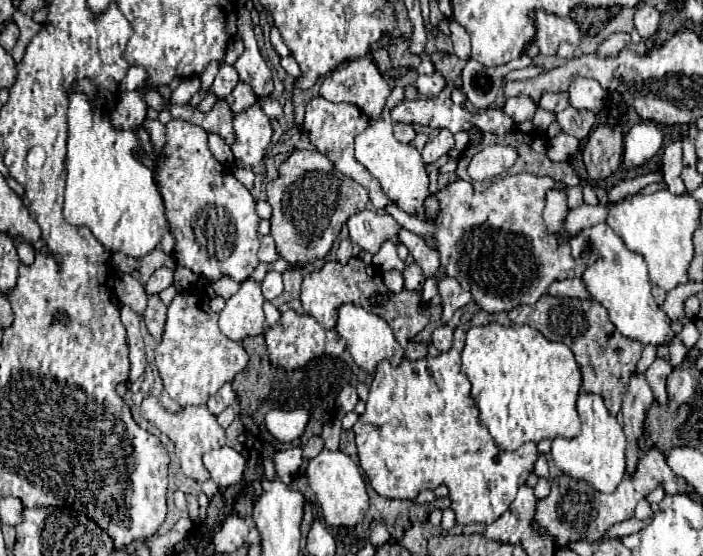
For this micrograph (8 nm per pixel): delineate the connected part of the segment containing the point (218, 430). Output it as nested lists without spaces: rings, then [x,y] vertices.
[[[148,396],[148,398],[144,398],[144,402],[142,402],[142,406],[140,406],[140,416],[142,416],[144,420],[148,420],[150,424],[154,424],[160,432],[164,432],[164,434],[174,442],[174,446],[176,446],[176,456],[178,456],[178,460],[180,460],[180,468],[182,468],[182,472],[184,472],[188,478],[198,480],[198,482],[206,482],[206,480],[210,478],[208,470],[206,470],[204,464],[202,464],[202,456],[204,456],[206,452],[210,452],[214,446],[216,446],[216,448],[224,446],[226,436],[224,436],[224,428],[216,422],[216,418],[208,412],[206,406],[184,406],[182,412],[170,414],[170,412],[166,412],[166,410],[158,404],[158,400],[154,400],[154,396]]]

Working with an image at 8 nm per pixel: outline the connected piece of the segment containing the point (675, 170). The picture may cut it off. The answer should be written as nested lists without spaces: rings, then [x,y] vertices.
[[[672,142],[666,146],[664,156],[662,156],[662,172],[664,172],[664,182],[668,184],[668,190],[672,194],[686,194],[686,186],[680,178],[682,174],[682,142]]]

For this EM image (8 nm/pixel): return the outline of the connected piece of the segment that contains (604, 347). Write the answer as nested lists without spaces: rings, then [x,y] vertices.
[[[542,296],[532,306],[518,306],[508,312],[512,324],[528,324],[542,332],[548,340],[566,344],[582,370],[582,390],[590,394],[600,394],[612,416],[618,414],[626,384],[634,372],[636,362],[640,360],[644,344],[622,336],[608,318],[608,312],[596,300],[578,300],[578,298],[556,298]]]

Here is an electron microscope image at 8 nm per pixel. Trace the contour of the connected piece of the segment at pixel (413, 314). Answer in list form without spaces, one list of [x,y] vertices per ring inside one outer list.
[[[352,258],[352,266],[350,264],[342,266],[340,262],[328,262],[328,264],[324,264],[324,268],[320,272],[306,274],[304,282],[302,282],[300,300],[302,300],[306,314],[316,318],[318,324],[326,330],[336,326],[338,308],[342,304],[350,302],[350,304],[362,306],[364,310],[384,318],[388,322],[388,326],[392,328],[400,346],[408,352],[408,350],[420,348],[420,344],[412,342],[412,338],[428,324],[428,316],[430,316],[428,308],[420,308],[420,296],[422,296],[420,292],[408,292],[406,288],[400,294],[392,294],[384,286],[382,276],[376,276],[360,258]]]

